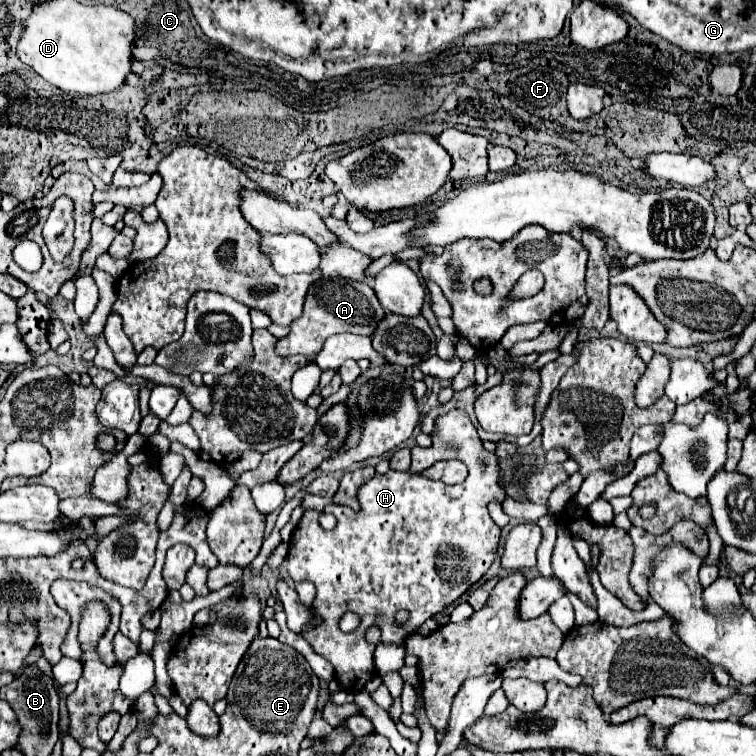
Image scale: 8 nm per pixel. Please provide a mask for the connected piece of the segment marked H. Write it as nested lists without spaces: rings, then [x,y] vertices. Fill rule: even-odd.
[[[452,410],[436,420],[436,432],[432,434],[430,448],[412,448],[412,466],[408,472],[388,470],[386,474],[376,474],[370,482],[360,488],[358,500],[360,510],[354,512],[348,506],[328,504],[324,512],[332,512],[338,524],[332,530],[324,530],[318,524],[318,510],[306,510],[302,520],[290,538],[290,550],[286,556],[288,574],[294,582],[310,580],[316,586],[314,608],[316,614],[324,620],[320,628],[312,628],[312,632],[304,632],[304,638],[310,642],[314,652],[324,656],[332,666],[338,684],[346,692],[358,692],[366,686],[366,682],[374,676],[374,644],[366,640],[366,630],[370,626],[380,628],[380,640],[388,642],[404,642],[408,634],[418,628],[424,620],[440,614],[446,606],[458,600],[474,582],[482,578],[482,574],[490,568],[496,558],[496,546],[500,540],[500,528],[492,522],[488,514],[490,500],[504,500],[506,488],[500,484],[498,460],[494,451],[487,451],[482,440],[476,434],[470,418],[462,410]],[[440,460],[460,460],[468,466],[468,478],[462,484],[448,486],[444,482],[434,482],[422,472]],[[346,610],[358,612],[360,628],[354,634],[344,634],[338,628],[338,622]],[[408,610],[410,616],[402,626],[396,626],[396,612]]]

